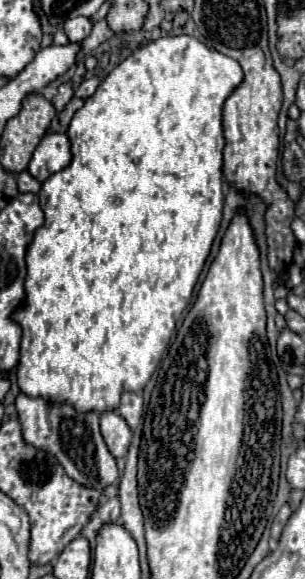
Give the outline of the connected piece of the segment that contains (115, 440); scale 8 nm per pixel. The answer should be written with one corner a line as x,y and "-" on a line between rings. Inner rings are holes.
107,411
101,415
101,435
115,459
127,455
131,443
131,429
117,411

